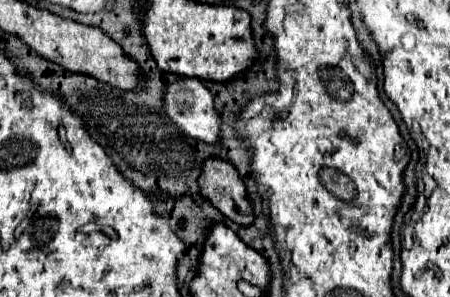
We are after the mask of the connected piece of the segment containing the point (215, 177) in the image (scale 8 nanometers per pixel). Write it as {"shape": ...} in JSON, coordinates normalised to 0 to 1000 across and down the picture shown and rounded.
{"shape":[[[464,532],[442,599],[447,653],[531,761],[558,761],[567,747],[562,687],[549,667],[549,633],[531,599],[513,545]]]}

